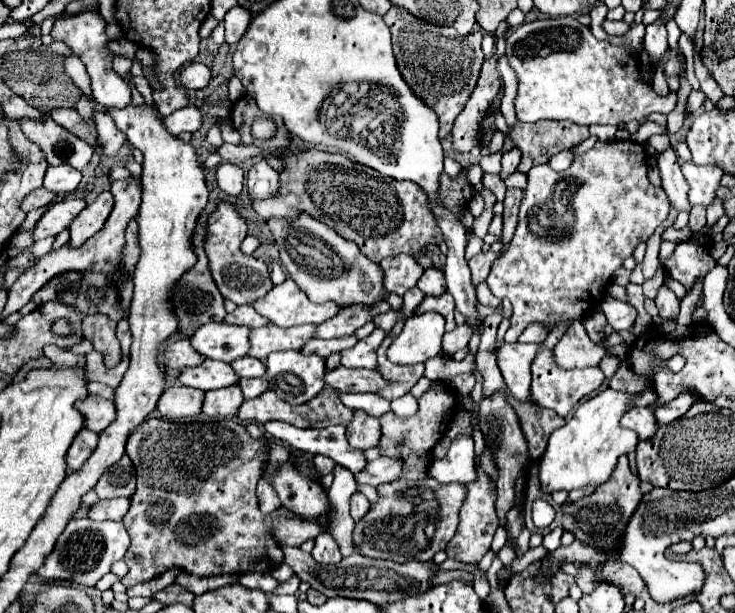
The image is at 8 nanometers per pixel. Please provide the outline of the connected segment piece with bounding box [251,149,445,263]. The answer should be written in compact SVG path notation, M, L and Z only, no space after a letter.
M321 149L285 155L281 161L285 169L281 171L281 186L277 195L263 201L251 201L253 211L263 219L273 215L279 219L293 219L297 213L307 211L315 219L321 219L325 225L333 227L341 237L355 241L361 253L375 263L399 253L417 255L423 247L441 245L445 241L437 217L431 211L427 193L413 181L397 181L349 159L347 155Z

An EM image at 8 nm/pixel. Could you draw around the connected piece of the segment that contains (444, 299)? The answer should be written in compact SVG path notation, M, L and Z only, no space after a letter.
M443 293L439 297L425 297L423 303L419 305L417 313L427 313L427 311L435 311L435 313L443 315L447 321L447 331L453 331L457 327L455 319L453 319L455 303L453 303L453 297L449 293Z

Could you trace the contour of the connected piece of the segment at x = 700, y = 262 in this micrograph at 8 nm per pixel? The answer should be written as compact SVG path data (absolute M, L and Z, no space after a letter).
M677 243L673 255L665 261L669 277L681 281L685 289L691 289L697 277L707 275L715 267L715 259L709 255L709 249L703 243Z

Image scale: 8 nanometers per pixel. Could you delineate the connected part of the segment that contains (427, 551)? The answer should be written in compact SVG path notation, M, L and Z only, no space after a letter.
M433 477L425 479L397 479L391 483L383 483L377 487L379 499L371 505L367 515L355 523L353 531L353 545L359 553L371 553L367 557L371 559L391 559L395 563L407 563L407 561L429 561L433 555L441 549L445 549L447 541L455 535L457 523L459 523L459 507L465 499L465 487L459 483L443 485L435 481Z

